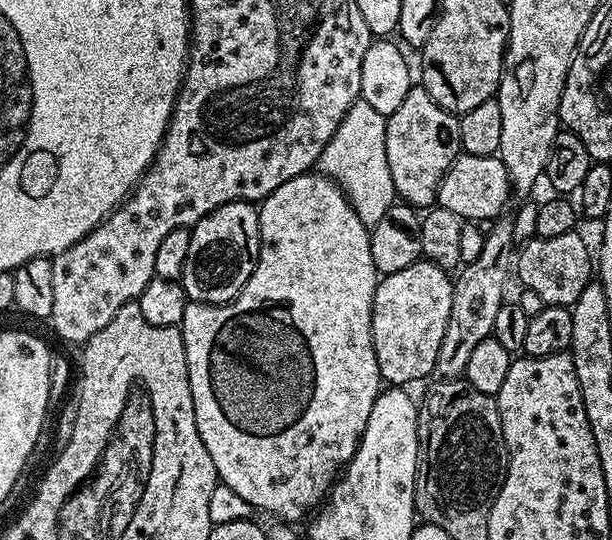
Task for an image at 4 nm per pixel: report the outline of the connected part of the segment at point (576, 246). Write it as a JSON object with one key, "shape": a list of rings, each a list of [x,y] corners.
{"shape":[[[574,232],[563,236],[534,237],[524,243],[515,254],[515,278],[524,289],[535,292],[547,306],[573,307],[583,288],[595,274],[595,258],[589,255],[589,246]]]}

